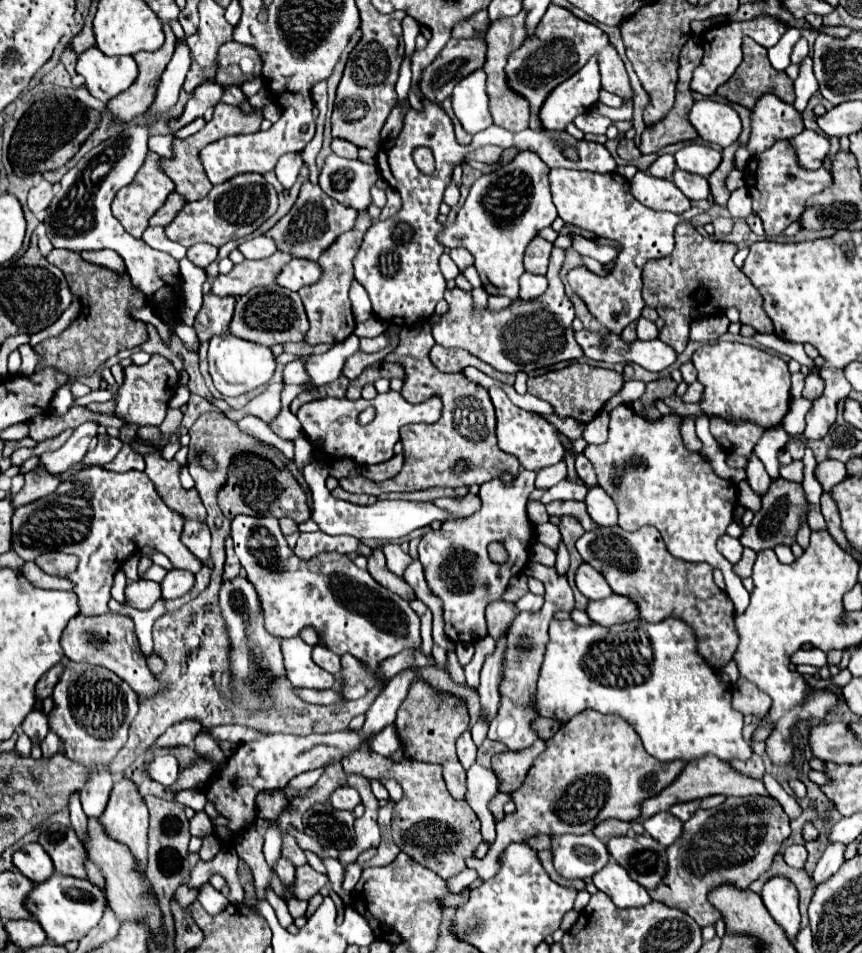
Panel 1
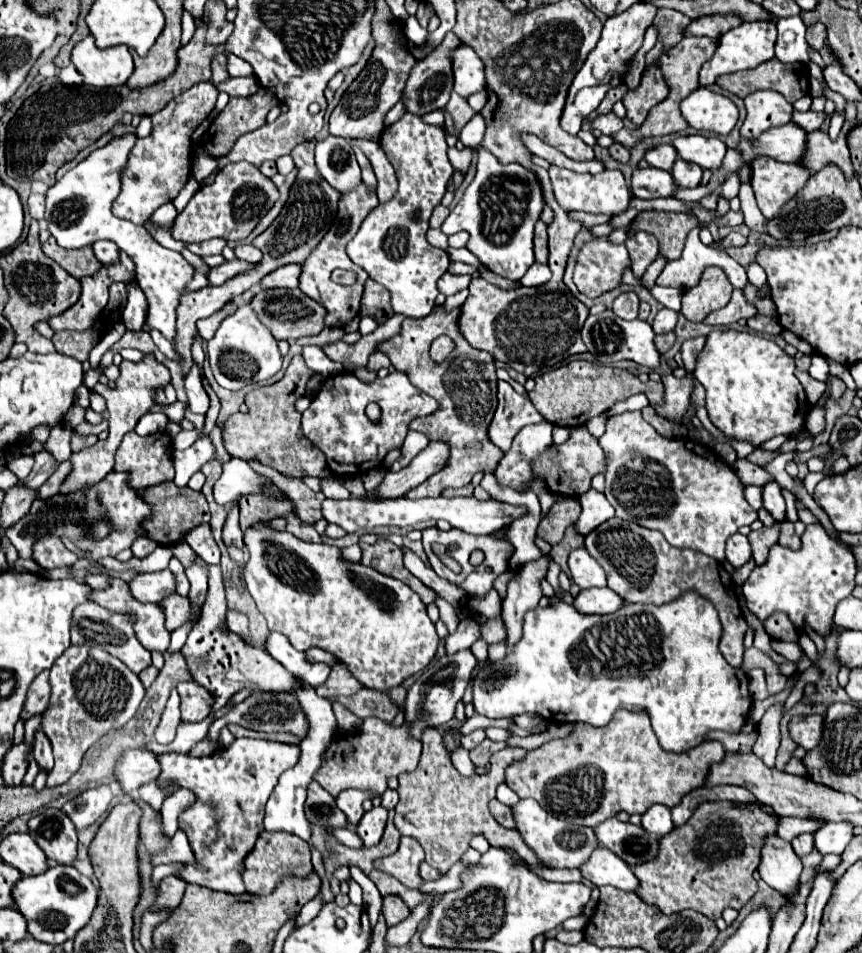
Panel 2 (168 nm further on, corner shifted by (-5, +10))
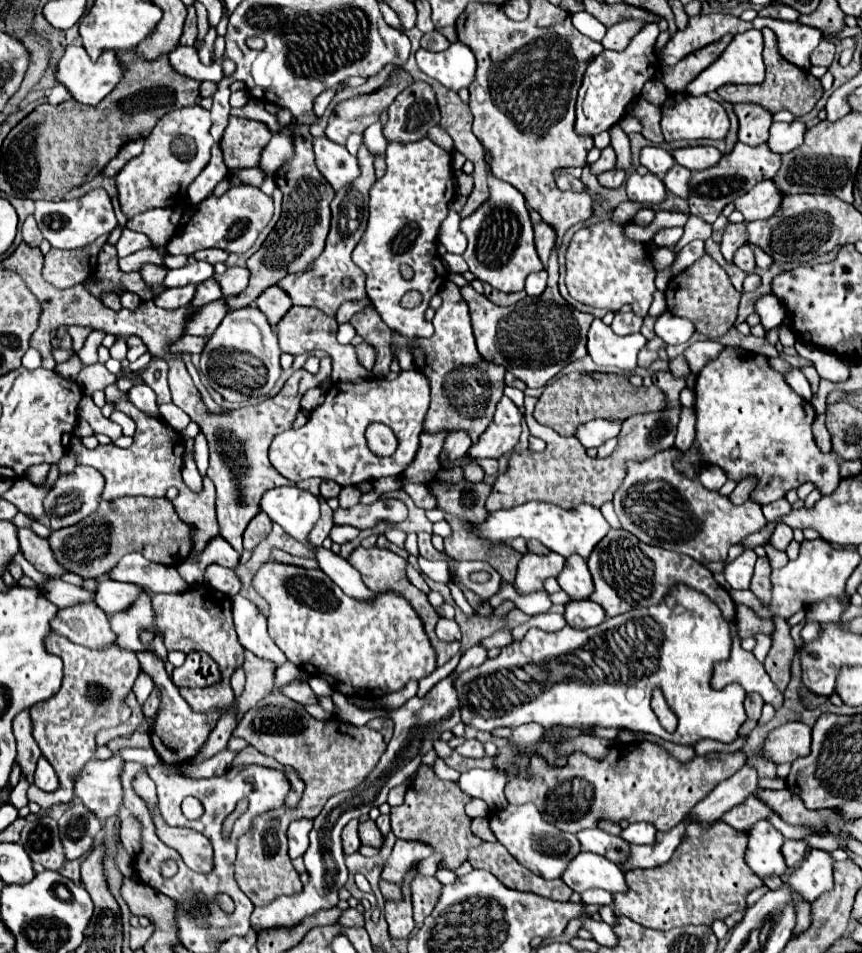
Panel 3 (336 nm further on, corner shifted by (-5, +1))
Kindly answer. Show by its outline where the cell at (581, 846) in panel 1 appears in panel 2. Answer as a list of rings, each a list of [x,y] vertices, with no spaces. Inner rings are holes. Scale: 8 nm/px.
[[[519,800],[511,808],[511,812],[515,820],[515,830],[521,834],[523,842],[535,852],[537,860],[547,868],[579,868],[597,848],[597,838],[593,828],[567,824],[555,818],[553,814],[545,812],[535,800]]]

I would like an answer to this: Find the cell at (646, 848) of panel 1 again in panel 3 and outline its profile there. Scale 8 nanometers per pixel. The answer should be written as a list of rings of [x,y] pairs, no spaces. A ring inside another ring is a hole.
[[[587,829],[587,831],[581,831],[577,837],[581,841],[583,851],[603,855],[617,865],[625,863],[631,857],[631,845],[621,837],[607,835],[603,829]]]

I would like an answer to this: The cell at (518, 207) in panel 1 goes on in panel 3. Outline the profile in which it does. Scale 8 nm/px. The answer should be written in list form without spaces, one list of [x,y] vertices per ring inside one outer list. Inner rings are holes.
[[[485,149],[485,163],[487,163],[487,183],[489,183],[489,199],[481,203],[481,207],[471,213],[469,217],[461,219],[459,227],[465,233],[469,245],[463,253],[463,259],[469,265],[469,271],[487,281],[491,287],[513,293],[523,291],[525,279],[529,273],[543,269],[535,245],[533,245],[533,225],[527,209],[527,201],[521,191],[517,191],[511,183],[499,181],[489,171],[489,153]]]

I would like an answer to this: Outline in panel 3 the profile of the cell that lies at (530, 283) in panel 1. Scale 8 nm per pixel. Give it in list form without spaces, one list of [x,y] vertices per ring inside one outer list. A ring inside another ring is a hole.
[[[543,269],[543,271],[537,271],[537,273],[531,273],[531,275],[527,277],[527,281],[525,281],[525,291],[527,291],[527,295],[531,295],[531,297],[541,295],[545,287],[547,287],[547,271],[545,271],[545,269]]]

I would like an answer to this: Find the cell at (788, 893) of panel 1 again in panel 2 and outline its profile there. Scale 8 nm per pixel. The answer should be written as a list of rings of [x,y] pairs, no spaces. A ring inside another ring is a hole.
[[[771,836],[763,842],[759,874],[771,888],[779,890],[783,896],[791,896],[799,886],[801,860],[789,842],[779,836]]]

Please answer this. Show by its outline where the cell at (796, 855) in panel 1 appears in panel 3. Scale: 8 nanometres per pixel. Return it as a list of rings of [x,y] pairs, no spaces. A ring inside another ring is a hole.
[[[785,839],[783,843],[783,857],[785,857],[785,863],[789,869],[797,867],[807,855],[807,843],[805,841],[789,841]]]

